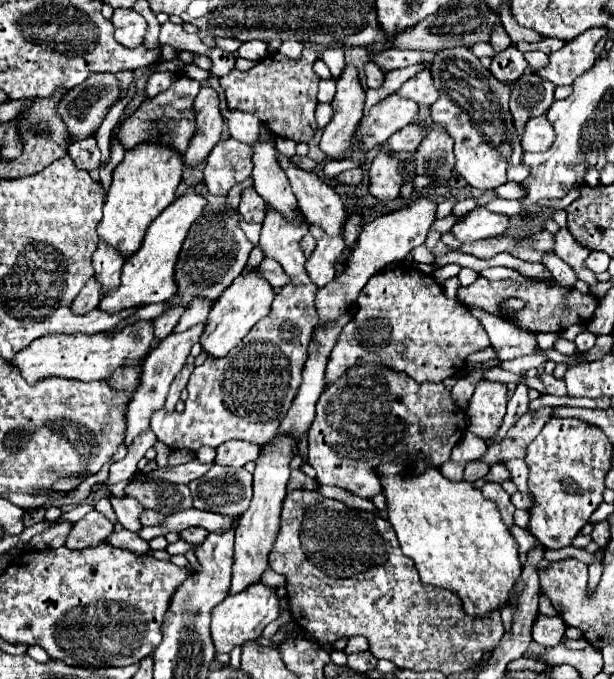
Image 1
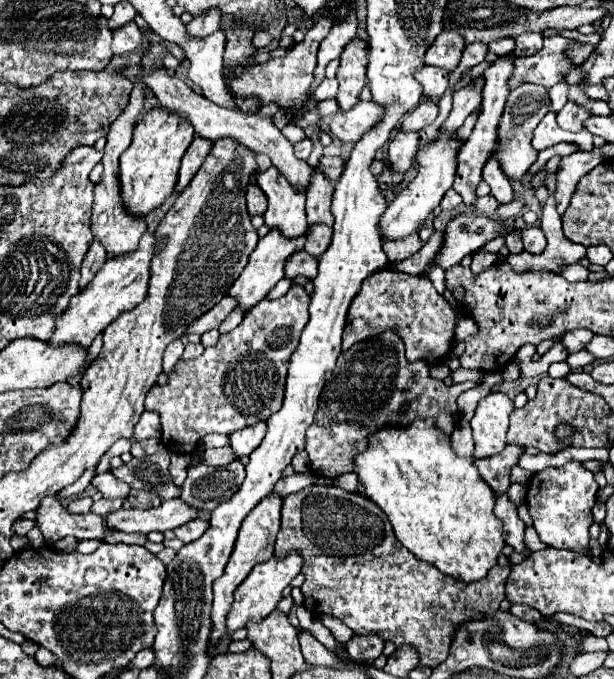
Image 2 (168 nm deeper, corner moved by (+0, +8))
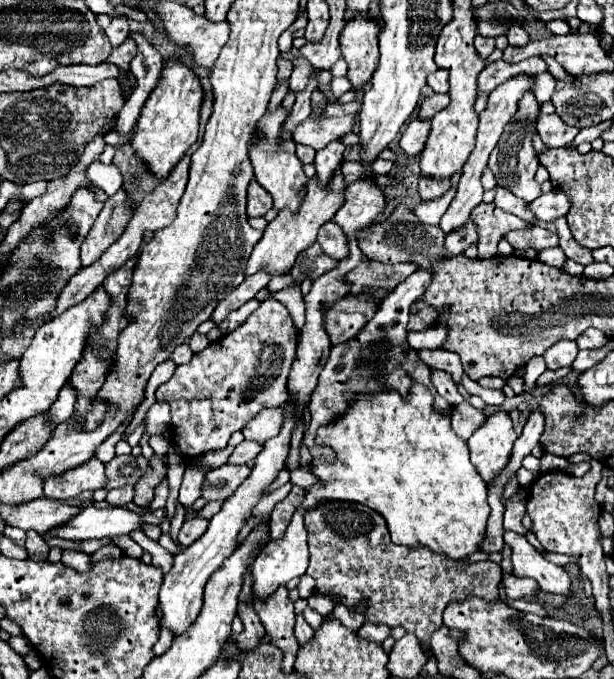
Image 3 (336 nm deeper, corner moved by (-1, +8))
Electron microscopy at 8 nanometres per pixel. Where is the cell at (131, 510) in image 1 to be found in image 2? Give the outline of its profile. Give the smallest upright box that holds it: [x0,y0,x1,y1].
[92,472,130,500]

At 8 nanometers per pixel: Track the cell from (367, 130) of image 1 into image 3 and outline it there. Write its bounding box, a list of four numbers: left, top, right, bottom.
[293,116,355,150]

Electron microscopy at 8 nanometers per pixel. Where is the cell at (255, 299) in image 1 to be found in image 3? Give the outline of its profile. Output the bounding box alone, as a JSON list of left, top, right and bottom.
[247,164,345,276]

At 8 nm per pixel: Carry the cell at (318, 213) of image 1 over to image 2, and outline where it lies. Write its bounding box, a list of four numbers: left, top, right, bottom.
[124,64,314,190]

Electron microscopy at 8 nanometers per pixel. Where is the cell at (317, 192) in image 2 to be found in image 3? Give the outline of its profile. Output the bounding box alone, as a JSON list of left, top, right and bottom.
[313,140,345,184]

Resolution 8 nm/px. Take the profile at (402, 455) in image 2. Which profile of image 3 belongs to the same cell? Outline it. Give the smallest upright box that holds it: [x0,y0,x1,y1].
[251,384,489,598]

